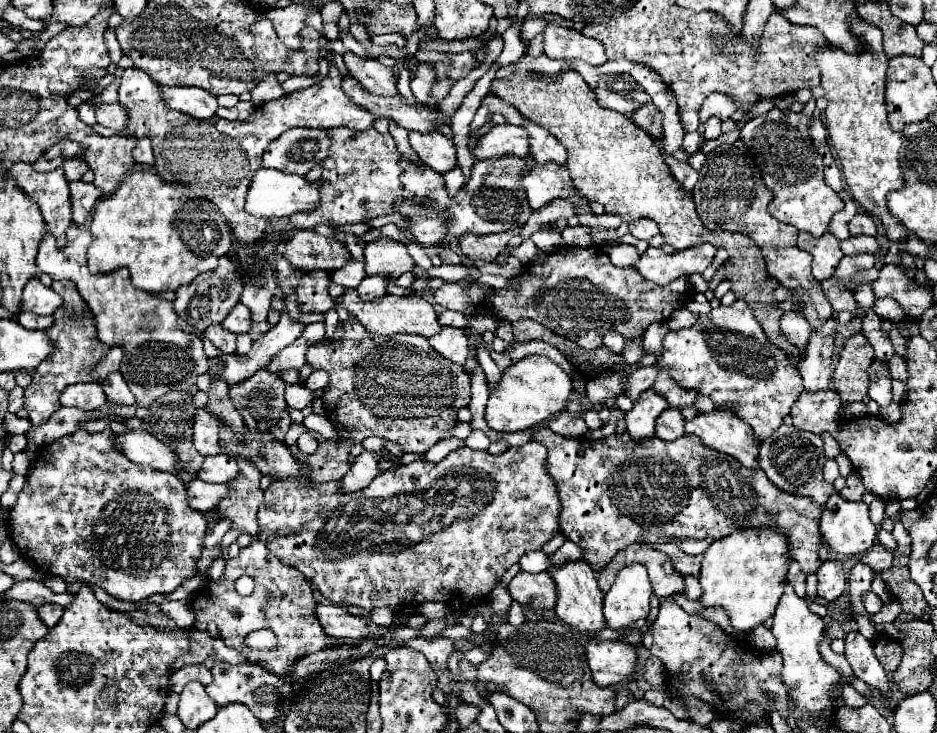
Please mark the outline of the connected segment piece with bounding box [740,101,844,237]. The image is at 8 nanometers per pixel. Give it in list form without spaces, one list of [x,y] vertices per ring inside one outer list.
[[[810,101],[800,113],[794,113],[790,109],[782,111],[774,107],[770,113],[748,121],[742,127],[740,139],[754,155],[754,161],[762,171],[764,183],[774,193],[768,211],[778,221],[794,225],[798,231],[808,231],[814,237],[822,237],[828,231],[832,215],[844,209],[844,201],[824,181],[824,165],[808,133],[808,121],[812,119],[812,113],[814,101]]]

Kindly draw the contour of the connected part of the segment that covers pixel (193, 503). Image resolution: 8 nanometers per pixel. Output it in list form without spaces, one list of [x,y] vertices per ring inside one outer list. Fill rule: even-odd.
[[[192,479],[190,483],[186,483],[186,491],[190,497],[190,507],[192,509],[200,509],[202,513],[210,513],[218,507],[218,503],[228,497],[228,485],[212,485],[200,479]]]

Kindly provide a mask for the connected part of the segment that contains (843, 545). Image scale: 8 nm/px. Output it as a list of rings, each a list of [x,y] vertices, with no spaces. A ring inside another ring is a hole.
[[[832,493],[820,517],[820,533],[832,551],[858,555],[874,545],[878,529],[872,525],[864,501],[844,501],[838,493]]]

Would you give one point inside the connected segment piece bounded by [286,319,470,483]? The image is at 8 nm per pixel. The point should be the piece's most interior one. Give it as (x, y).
(366, 400)

